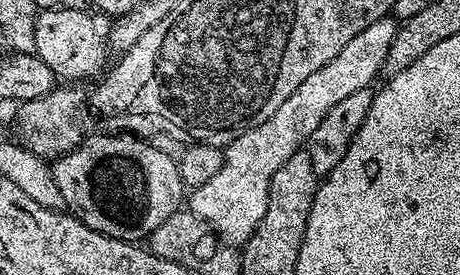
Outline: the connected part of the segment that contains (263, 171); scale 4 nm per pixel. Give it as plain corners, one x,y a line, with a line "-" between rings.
394,18
373,21
369,29
361,29
329,65
321,65
317,73
309,73
297,90
286,99
269,117
269,121
261,121
261,125
250,127
241,137
227,144
223,152
223,163
205,181
205,185
194,188
189,195
189,210
196,220
208,223
210,230
224,244
242,245
253,237
257,225
261,225
261,217
265,217
265,209
269,205
269,185
273,181
273,173
293,157
293,153
304,150
317,125
321,125
325,113
333,109
344,97
352,93
368,90
375,78
380,78
383,62
389,53
389,45
393,45
393,37
397,30

